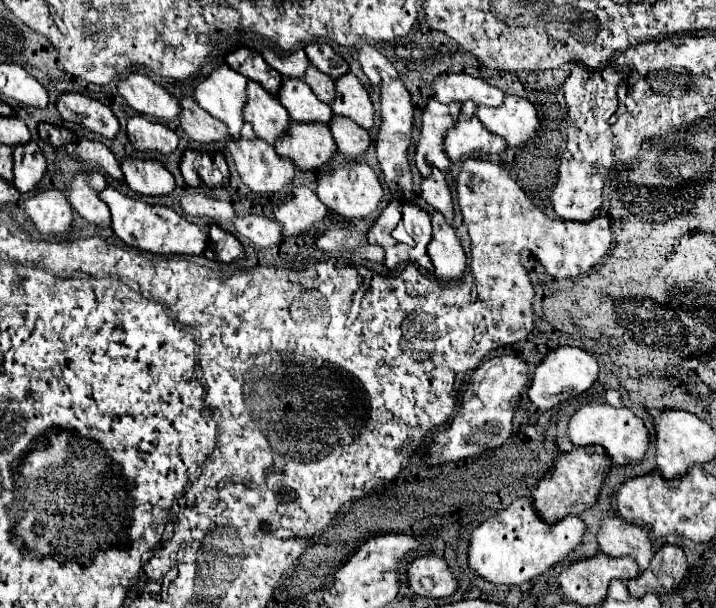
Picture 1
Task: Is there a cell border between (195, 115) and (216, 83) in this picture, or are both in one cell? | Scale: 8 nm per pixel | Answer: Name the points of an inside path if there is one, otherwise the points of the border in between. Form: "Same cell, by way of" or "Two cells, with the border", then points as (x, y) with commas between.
Two cells, with the border (193, 96), (203, 110), (206, 110), (213, 118), (221, 120), (222, 123), (226, 124), (226, 127), (229, 127), (230, 135), (233, 135), (234, 139)

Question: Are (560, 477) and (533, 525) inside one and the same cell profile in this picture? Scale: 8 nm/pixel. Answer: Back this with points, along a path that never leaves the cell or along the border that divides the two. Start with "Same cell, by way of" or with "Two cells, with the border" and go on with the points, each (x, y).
Two cells, with the border (531, 497), (536, 511), (549, 524), (556, 524), (565, 516), (575, 515), (580, 517)

